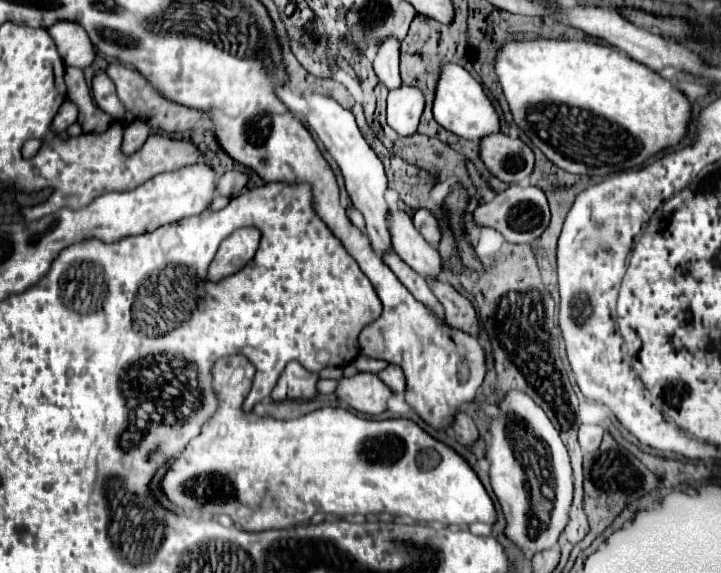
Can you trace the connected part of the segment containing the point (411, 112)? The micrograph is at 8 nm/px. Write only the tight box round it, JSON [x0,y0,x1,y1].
[387,86,425,136]

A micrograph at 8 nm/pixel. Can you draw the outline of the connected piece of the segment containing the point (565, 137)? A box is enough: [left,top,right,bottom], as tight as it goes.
[495,40,691,176]

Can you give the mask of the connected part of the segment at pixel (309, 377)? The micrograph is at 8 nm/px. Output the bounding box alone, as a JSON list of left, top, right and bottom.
[271,362,319,400]

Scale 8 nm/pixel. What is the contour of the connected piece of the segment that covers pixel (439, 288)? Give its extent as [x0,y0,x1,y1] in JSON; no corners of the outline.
[427,278,479,336]

